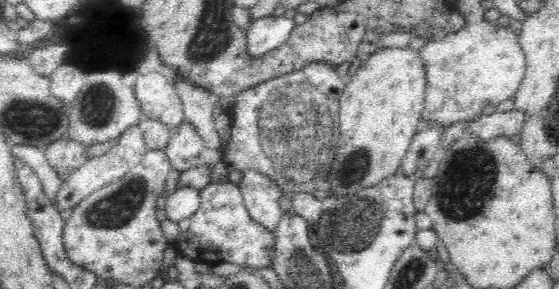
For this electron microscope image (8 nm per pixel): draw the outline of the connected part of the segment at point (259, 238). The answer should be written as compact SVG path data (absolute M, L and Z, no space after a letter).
M230 181L210 182L199 192L199 208L179 221L180 234L173 243L179 255L210 265L226 262L257 269L271 267L275 232L262 227L248 215L239 186Z

